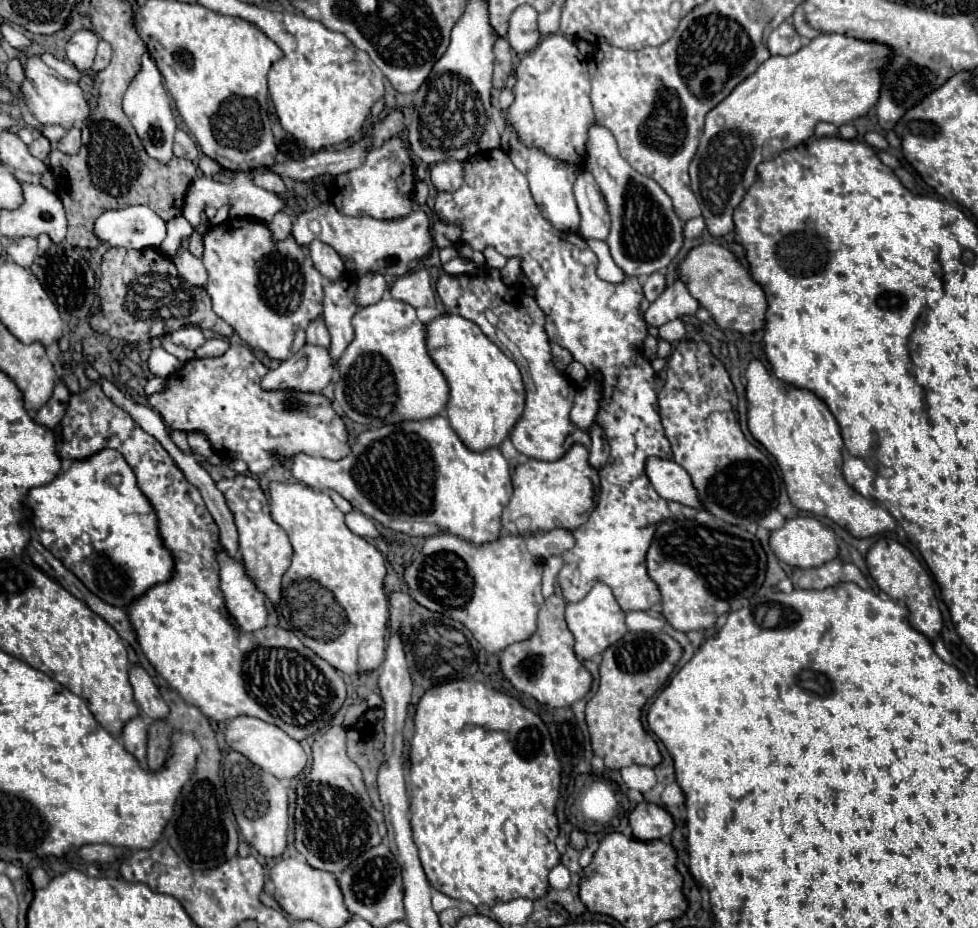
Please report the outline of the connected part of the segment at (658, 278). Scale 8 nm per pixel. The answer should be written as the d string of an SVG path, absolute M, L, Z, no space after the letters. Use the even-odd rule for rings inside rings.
M653 273L643 281L643 291L647 301L655 301L665 289L665 275L663 273Z

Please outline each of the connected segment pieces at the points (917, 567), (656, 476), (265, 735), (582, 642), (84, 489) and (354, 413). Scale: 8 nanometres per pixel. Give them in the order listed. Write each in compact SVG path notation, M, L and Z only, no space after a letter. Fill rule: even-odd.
M879 539L867 553L867 567L869 567L871 577L879 585L879 589L885 591L891 599L902 602L909 609L908 619L911 627L915 627L931 643L935 643L941 635L943 619L941 619L939 605L935 599L931 575L924 567L921 567L921 563L913 557L913 553L897 541Z
M649 457L645 463L645 471L651 485L661 497L689 507L701 507L689 473L673 459Z
M239 715L231 721L225 723L225 741L231 749L243 753L247 759L251 759L251 763L263 767L263 771L273 773L277 779L293 779L297 777L305 763L307 763L307 755L303 751L303 747L299 745L299 741L291 739L285 731L281 731L279 727L265 723L257 717L247 717L247 715Z
M597 583L585 599L577 603L567 603L565 607L565 619L567 627L575 637L575 655L579 659L593 659L595 655L603 653L611 643L619 641L627 629L625 629L625 613L617 605L611 589L605 583Z
M103 449L85 461L75 461L69 471L55 477L51 483L33 487L25 497L25 507L33 515L31 523L37 529L43 547L61 559L63 565L71 569L89 591L99 595L109 605L125 609L149 587L167 581L173 573L173 557L161 543L151 503L139 491L137 479L127 461L113 449ZM109 475L121 475L121 483L115 487L109 485Z
M381 299L379 303L363 307L353 315L353 329L355 339L349 343L337 363L341 377L335 383L335 399L351 421L367 427L381 427L409 419L429 419L445 409L449 387L443 373L427 353L425 325L417 319L411 305L397 299Z

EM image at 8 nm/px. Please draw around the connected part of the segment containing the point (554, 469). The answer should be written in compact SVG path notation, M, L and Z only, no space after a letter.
M571 445L571 449L557 461L545 463L537 459L527 459L521 463L513 473L513 487L515 493L509 501L509 505L503 509L501 525L505 531L519 535L517 521L521 517L529 517L529 531L549 531L555 527L563 529L577 529L583 525L589 517L589 511L593 509L593 479L597 475L595 469L591 469L587 461L587 447L585 445Z

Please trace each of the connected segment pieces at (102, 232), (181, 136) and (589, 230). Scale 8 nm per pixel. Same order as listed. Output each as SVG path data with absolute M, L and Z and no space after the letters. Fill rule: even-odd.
M145 205L107 211L95 221L95 235L111 247L151 249L167 237L167 223Z
M177 129L177 133L175 133L173 153L175 153L175 157L183 157L183 159L193 161L193 159L197 157L199 149L197 149L197 143L191 139L191 135L189 135L189 133L185 133L185 131Z
M589 171L579 173L575 181L575 201L581 213L579 235L585 239L605 241L609 235L611 219L599 185L595 183L595 177Z

